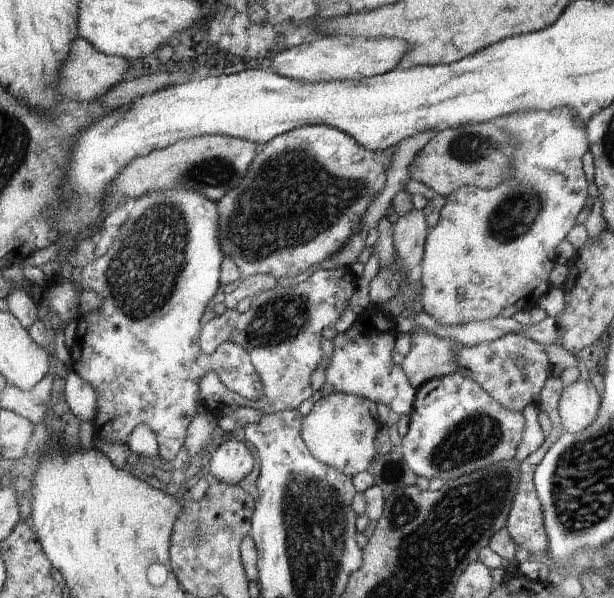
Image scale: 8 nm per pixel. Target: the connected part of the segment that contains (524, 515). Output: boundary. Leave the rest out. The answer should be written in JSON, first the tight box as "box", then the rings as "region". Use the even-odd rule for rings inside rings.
{"box":[506,436,555,559],"region":[[[549,436],[543,441],[543,445],[537,451],[528,452],[528,456],[521,462],[521,479],[517,485],[517,493],[513,497],[511,503],[511,511],[507,516],[506,526],[509,537],[513,539],[513,543],[517,546],[517,550],[524,549],[531,555],[531,559],[545,559],[546,552],[548,551],[549,541],[547,541],[547,533],[545,533],[545,517],[543,517],[543,507],[541,501],[537,497],[537,490],[533,483],[535,469],[541,463],[543,456],[547,453],[551,444],[555,443],[555,438]]]}

